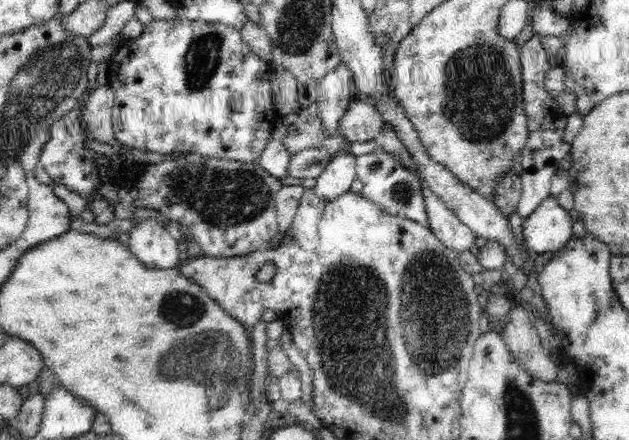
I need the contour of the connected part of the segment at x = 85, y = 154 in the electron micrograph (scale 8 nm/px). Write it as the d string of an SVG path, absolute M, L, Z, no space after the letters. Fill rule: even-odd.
M86 88L83 94L77 97L73 103L73 107L57 120L54 120L52 125L50 125L50 137L41 148L38 163L40 163L40 167L45 169L49 174L52 182L61 186L66 185L68 189L76 191L78 195L88 197L90 201L94 201L94 203L90 203L90 207L94 209L95 215L93 222L98 223L98 225L106 225L115 218L114 211L108 207L106 198L92 197L92 195L96 193L94 187L101 185L101 173L96 169L96 165L94 165L94 153L84 147L86 135L84 135L84 133L80 131L80 127L78 127L78 113L80 113L80 107L83 106L83 101L92 90L93 89Z

